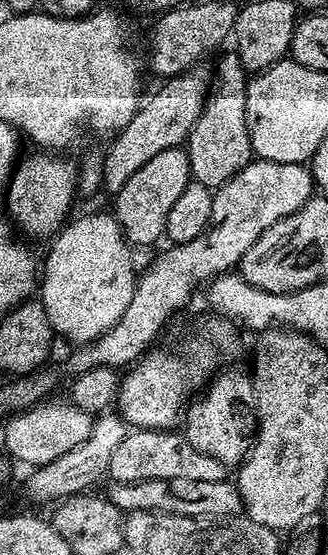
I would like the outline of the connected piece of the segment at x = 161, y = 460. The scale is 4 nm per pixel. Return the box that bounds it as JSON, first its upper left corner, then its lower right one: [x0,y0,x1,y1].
[108,430,226,484]

